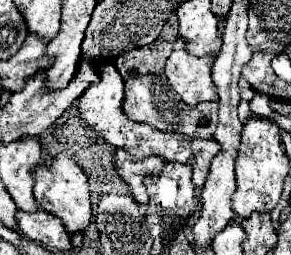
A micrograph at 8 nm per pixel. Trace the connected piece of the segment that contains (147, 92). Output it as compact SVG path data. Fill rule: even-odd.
M170 20L170 32L162 36L162 40L154 40L146 48L134 48L130 52L120 54L114 60L116 70L122 74L126 82L126 96L124 96L124 112L132 120L148 122L160 130L178 130L190 136L212 138L216 124L218 124L218 102L202 102L198 106L188 106L182 102L178 92L170 88L170 82L164 76L164 64L172 52L172 44L178 38L178 20Z

